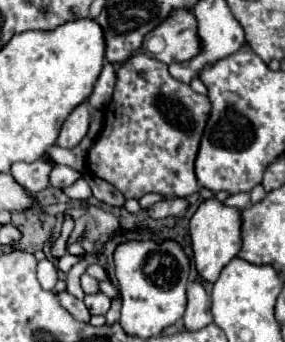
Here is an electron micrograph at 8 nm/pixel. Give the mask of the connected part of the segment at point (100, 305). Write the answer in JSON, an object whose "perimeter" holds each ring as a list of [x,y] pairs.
{"perimeter":[[[97,292],[93,296],[85,296],[85,304],[87,304],[91,314],[107,314],[111,300],[103,292]]]}

